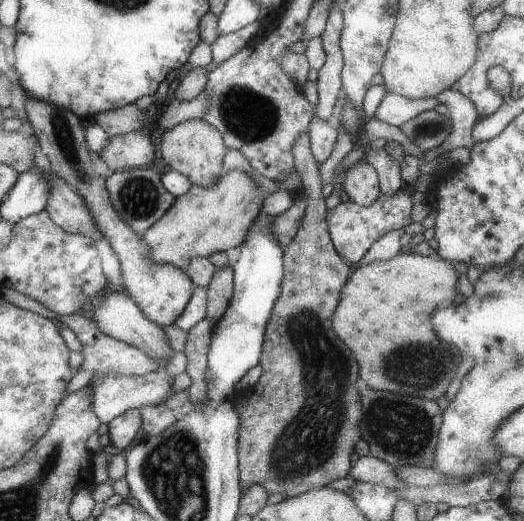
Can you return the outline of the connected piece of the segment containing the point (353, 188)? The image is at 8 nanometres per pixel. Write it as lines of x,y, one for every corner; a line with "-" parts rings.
367,161
352,164
343,178
343,190
349,201
364,207
373,204
379,196
377,173
374,166

